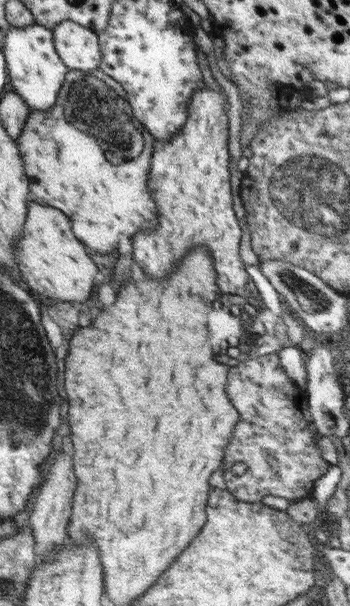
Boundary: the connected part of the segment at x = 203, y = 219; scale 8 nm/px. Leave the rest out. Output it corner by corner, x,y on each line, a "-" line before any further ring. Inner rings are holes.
207,86
194,91
185,124
152,151
148,191
158,207
158,227
134,235
134,259
146,275
160,279
162,275
168,275
174,269
174,263
178,263
192,247
208,247
214,257
220,289
232,293
223,294
221,302
230,306
235,316
242,317
241,313
252,306
259,293
238,254
241,229
232,208
228,116
224,109
224,92
-
239,304
244,305
244,311
236,306

